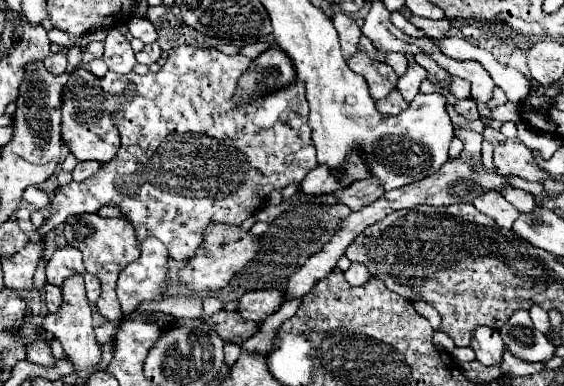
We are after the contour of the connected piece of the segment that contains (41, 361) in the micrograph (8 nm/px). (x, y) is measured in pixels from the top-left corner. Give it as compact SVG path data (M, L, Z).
M36 341L32 345L26 347L28 351L28 361L38 363L38 365L54 365L54 361L50 361L50 345L44 341Z

